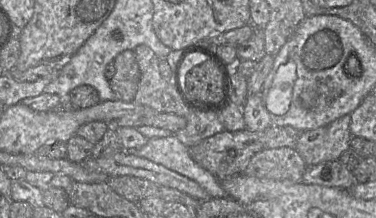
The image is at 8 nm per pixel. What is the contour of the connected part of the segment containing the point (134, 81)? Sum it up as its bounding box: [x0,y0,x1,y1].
[109,50,140,102]

